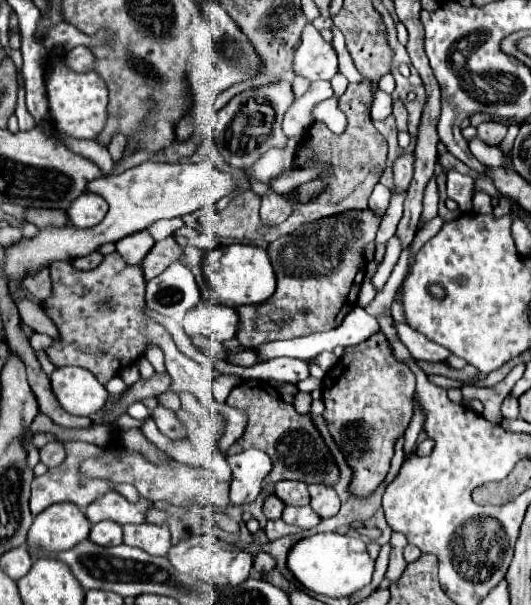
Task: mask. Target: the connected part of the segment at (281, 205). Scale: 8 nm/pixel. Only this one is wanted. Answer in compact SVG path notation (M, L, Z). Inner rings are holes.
M253 182L251 188L261 194L261 220L263 220L265 224L275 226L275 224L285 222L285 220L291 216L293 204L291 204L289 196L277 194L277 192L273 192L269 186L265 186L265 184L261 184L261 182L259 182L259 184Z

